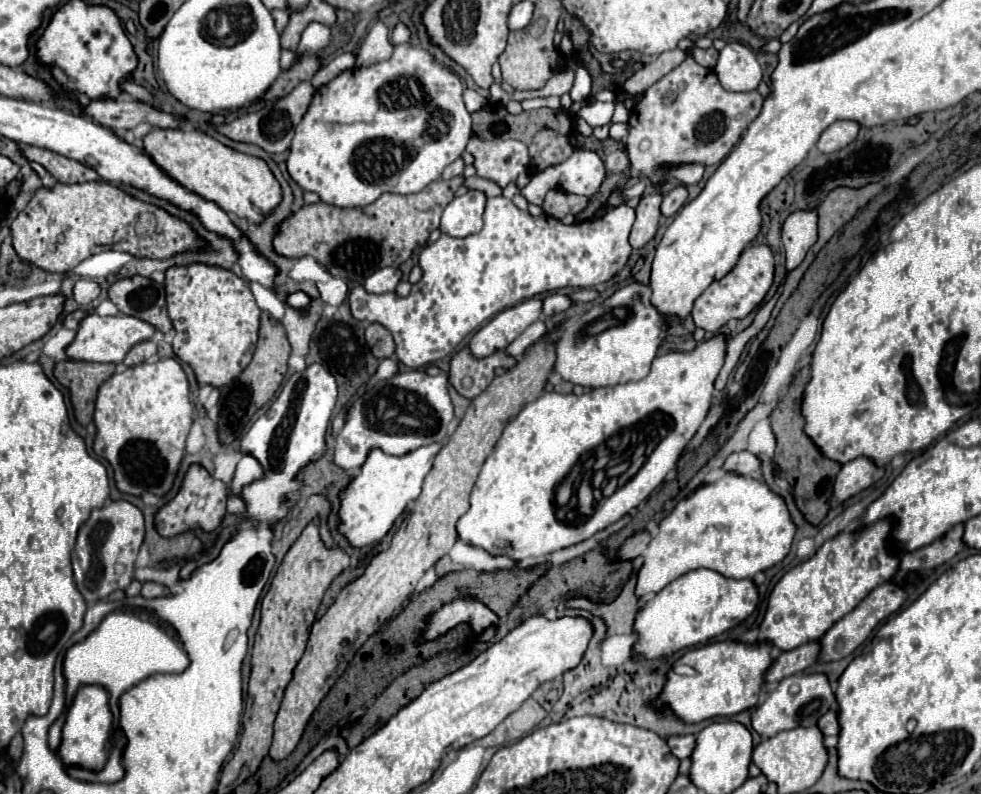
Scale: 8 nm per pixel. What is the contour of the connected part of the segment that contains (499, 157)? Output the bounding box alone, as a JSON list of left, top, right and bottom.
[466,137,530,187]

